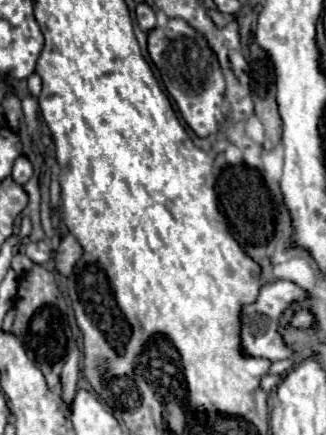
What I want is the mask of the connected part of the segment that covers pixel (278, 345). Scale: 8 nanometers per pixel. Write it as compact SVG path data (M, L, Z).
M277 280L271 284L265 284L259 292L257 302L249 304L243 308L241 320L243 320L243 330L241 330L241 338L243 338L243 352L247 356L257 356L257 358L267 358L271 362L283 360L283 358L291 358L293 356L293 348L287 346L287 342L283 340L283 336L279 334L279 318L283 316L283 312L293 304L293 302L303 302L307 300L307 292L297 286L295 282L289 280Z

